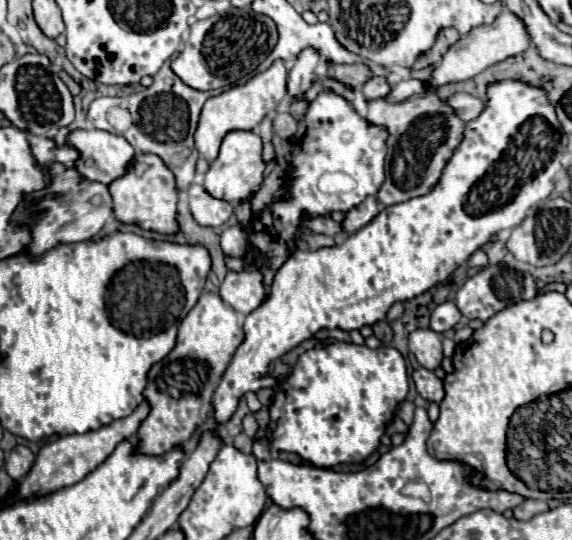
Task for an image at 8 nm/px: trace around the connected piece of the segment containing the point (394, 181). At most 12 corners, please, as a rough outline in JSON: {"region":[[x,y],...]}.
{"region":[[436,93],[372,99],[388,127],[382,207],[426,195],[466,121]]}

